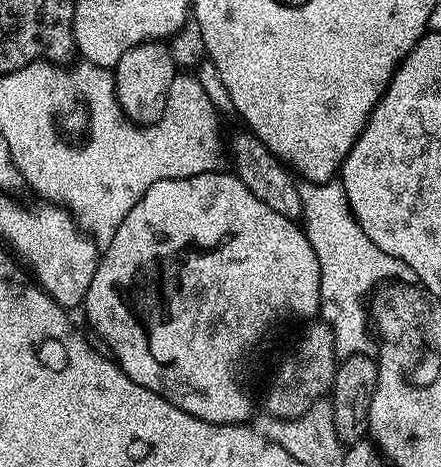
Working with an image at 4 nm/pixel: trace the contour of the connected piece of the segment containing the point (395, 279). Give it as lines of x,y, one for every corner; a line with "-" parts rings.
301,181
299,188
302,202
302,229
314,248
314,256
318,256
319,317
332,329
336,353
340,358
373,356
377,353
378,342
370,329
366,296
371,295
377,287
389,280
396,284
415,283
417,276
414,268
382,252
382,248
378,248
378,244
374,244
370,236
366,236
366,232
360,227
360,221
356,219
346,200
346,192
339,181

